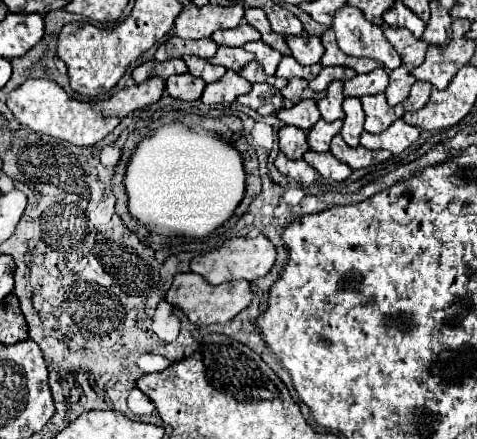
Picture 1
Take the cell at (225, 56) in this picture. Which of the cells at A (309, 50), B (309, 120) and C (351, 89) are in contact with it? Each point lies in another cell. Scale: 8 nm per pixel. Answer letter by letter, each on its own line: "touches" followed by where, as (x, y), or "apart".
A: apart
B: apart
C: apart

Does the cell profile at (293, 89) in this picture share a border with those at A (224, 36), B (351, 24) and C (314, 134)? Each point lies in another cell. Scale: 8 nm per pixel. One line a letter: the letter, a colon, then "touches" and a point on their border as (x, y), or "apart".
A: apart
B: apart
C: apart

